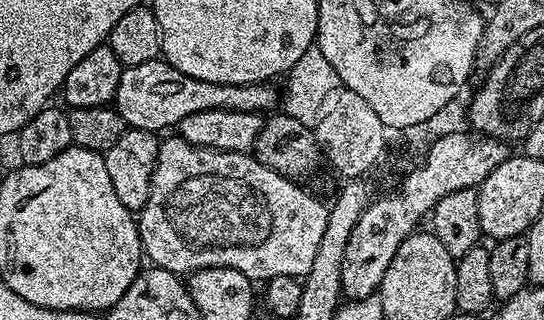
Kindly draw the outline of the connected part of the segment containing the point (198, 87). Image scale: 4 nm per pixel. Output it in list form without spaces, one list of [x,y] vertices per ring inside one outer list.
[[[157,59],[150,63],[138,63],[124,68],[118,79],[118,91],[114,108],[122,115],[125,126],[130,129],[145,129],[159,134],[160,129],[179,126],[186,115],[194,115],[197,111],[242,111],[268,115],[281,104],[282,97],[275,84],[259,81],[249,85],[223,85],[222,83],[206,83],[206,79],[194,79],[170,62]]]

